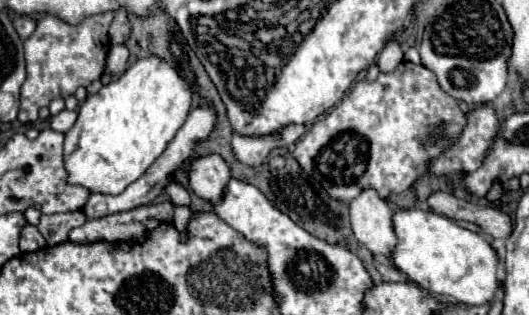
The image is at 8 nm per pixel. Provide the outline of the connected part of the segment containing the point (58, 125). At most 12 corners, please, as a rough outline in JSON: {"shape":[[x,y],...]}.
{"shape":[[63,110],[51,118],[51,130],[65,134],[77,112]]}

